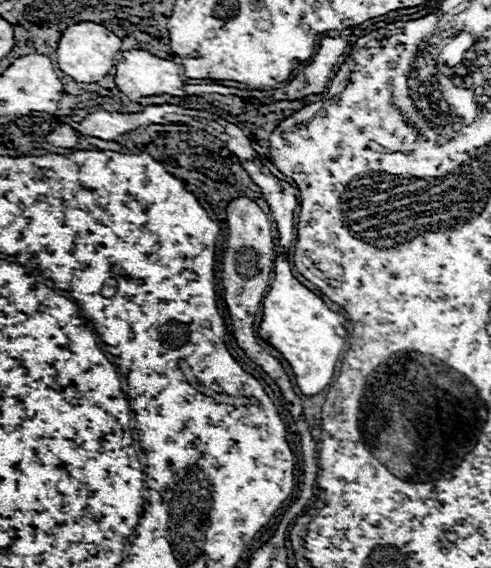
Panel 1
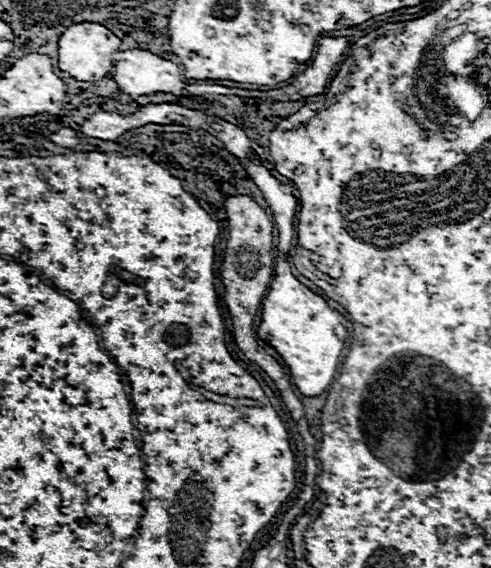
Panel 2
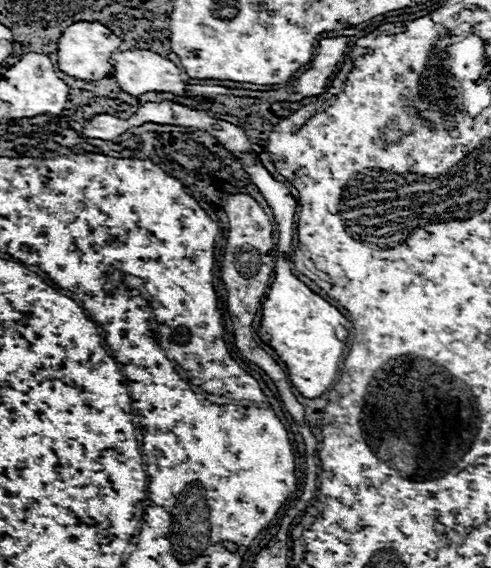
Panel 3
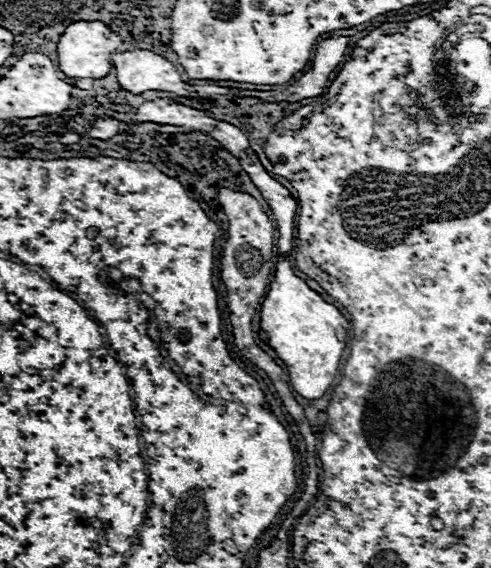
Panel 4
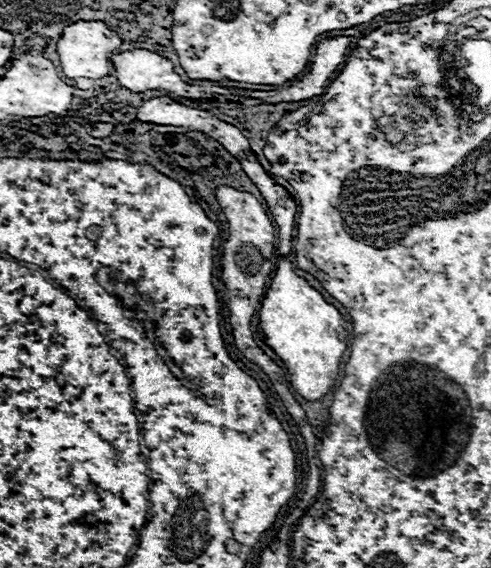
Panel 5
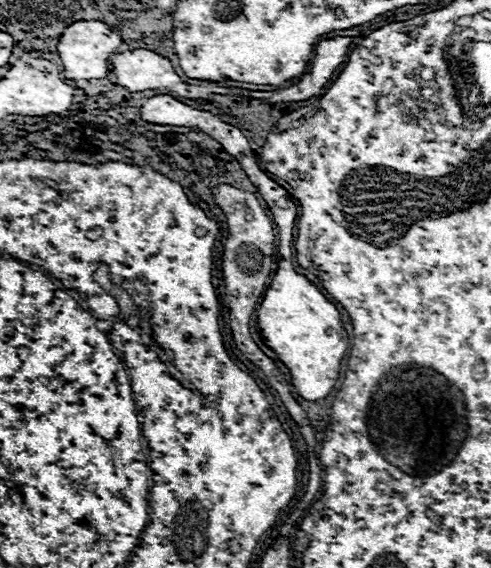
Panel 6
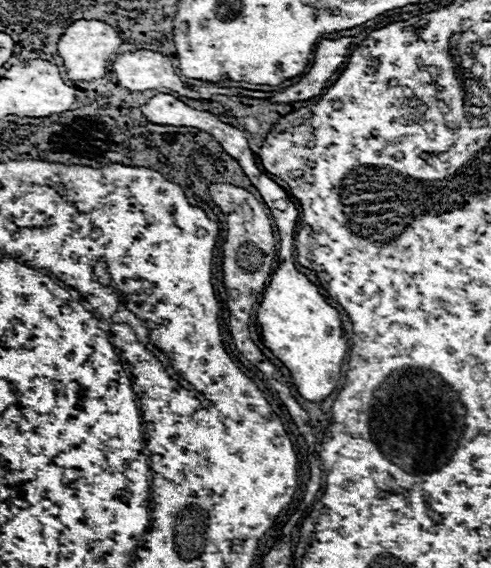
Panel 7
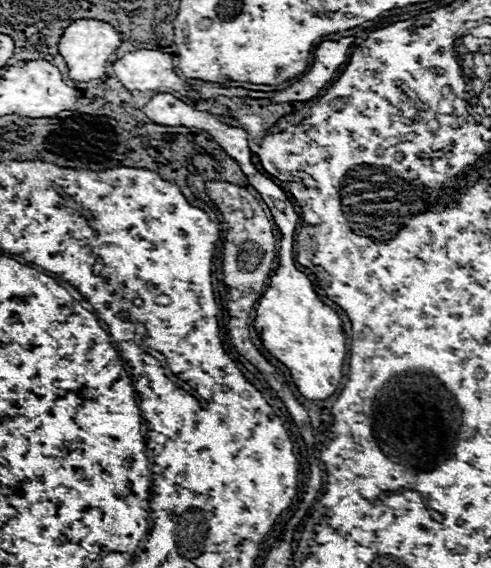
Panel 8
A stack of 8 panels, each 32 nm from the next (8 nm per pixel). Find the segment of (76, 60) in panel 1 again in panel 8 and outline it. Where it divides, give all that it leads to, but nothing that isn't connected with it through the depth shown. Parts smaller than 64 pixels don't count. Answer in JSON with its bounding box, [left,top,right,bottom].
[58,20,122,82]

